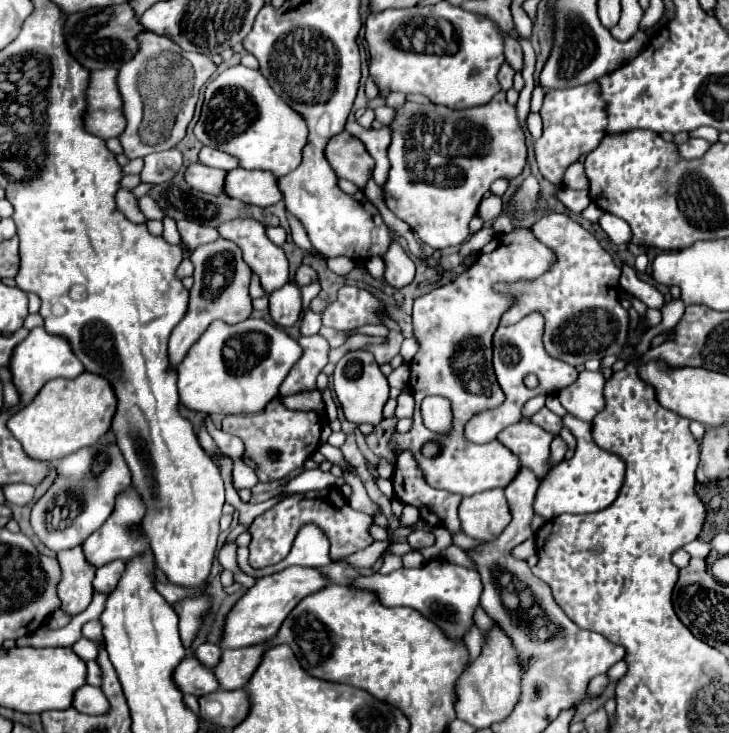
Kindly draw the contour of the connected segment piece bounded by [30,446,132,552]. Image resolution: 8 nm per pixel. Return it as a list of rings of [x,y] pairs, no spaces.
[[[92,446],[62,458],[56,464],[56,472],[58,472],[56,482],[32,508],[30,522],[34,534],[52,552],[74,548],[83,543],[88,538],[88,534],[96,532],[98,526],[102,526],[108,514],[112,512],[116,494],[132,484],[132,474],[118,448],[116,454],[112,454],[112,462],[108,462],[106,470],[98,478],[94,478],[92,472],[88,470],[88,462],[92,462]]]

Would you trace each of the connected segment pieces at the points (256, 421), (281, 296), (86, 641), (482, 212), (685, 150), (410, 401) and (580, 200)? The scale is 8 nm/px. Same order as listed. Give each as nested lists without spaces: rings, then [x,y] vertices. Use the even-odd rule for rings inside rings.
[[[276,396],[266,406],[266,410],[262,410],[258,414],[226,416],[224,418],[224,424],[222,424],[222,430],[224,432],[242,438],[242,442],[246,446],[246,454],[244,454],[246,464],[254,468],[254,472],[258,474],[260,482],[282,480],[292,470],[302,468],[304,462],[318,450],[318,444],[320,444],[320,428],[322,428],[322,420],[320,420],[318,414],[314,414],[314,412],[288,410],[280,402],[280,396]],[[308,434],[316,434],[316,438],[312,440]],[[270,452],[278,452],[278,458],[268,458]]]
[[[286,284],[270,294],[270,316],[276,326],[290,328],[298,322],[302,312],[302,296],[296,284]]]
[[[80,638],[72,650],[82,658],[82,660],[96,660],[96,654],[98,654],[98,648],[104,646],[104,638],[102,640],[90,640],[90,638]]]
[[[488,196],[478,206],[478,216],[482,218],[482,222],[492,222],[500,212],[502,212],[502,198],[498,196]]]
[[[690,138],[688,142],[680,144],[678,150],[680,150],[680,156],[682,156],[682,158],[692,160],[692,158],[700,158],[710,146],[712,146],[712,144],[706,142],[706,140],[702,140],[702,138]]]
[[[400,394],[396,418],[412,418],[412,412],[414,412],[414,398],[410,394]]]
[[[558,188],[556,190],[558,200],[572,212],[582,212],[591,200],[588,190],[570,190],[570,188]]]

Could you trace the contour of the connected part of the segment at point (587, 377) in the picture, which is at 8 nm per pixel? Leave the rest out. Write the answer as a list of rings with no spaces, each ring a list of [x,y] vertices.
[[[580,372],[578,380],[560,390],[558,398],[562,406],[578,420],[592,422],[594,416],[604,408],[604,376],[602,372]]]

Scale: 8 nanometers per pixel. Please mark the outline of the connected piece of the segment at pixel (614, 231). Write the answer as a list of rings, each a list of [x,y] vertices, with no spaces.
[[[604,212],[602,218],[598,220],[598,224],[602,226],[602,230],[610,236],[610,240],[612,240],[614,244],[628,244],[630,238],[632,238],[630,226],[628,226],[624,220],[618,220],[614,214]]]

